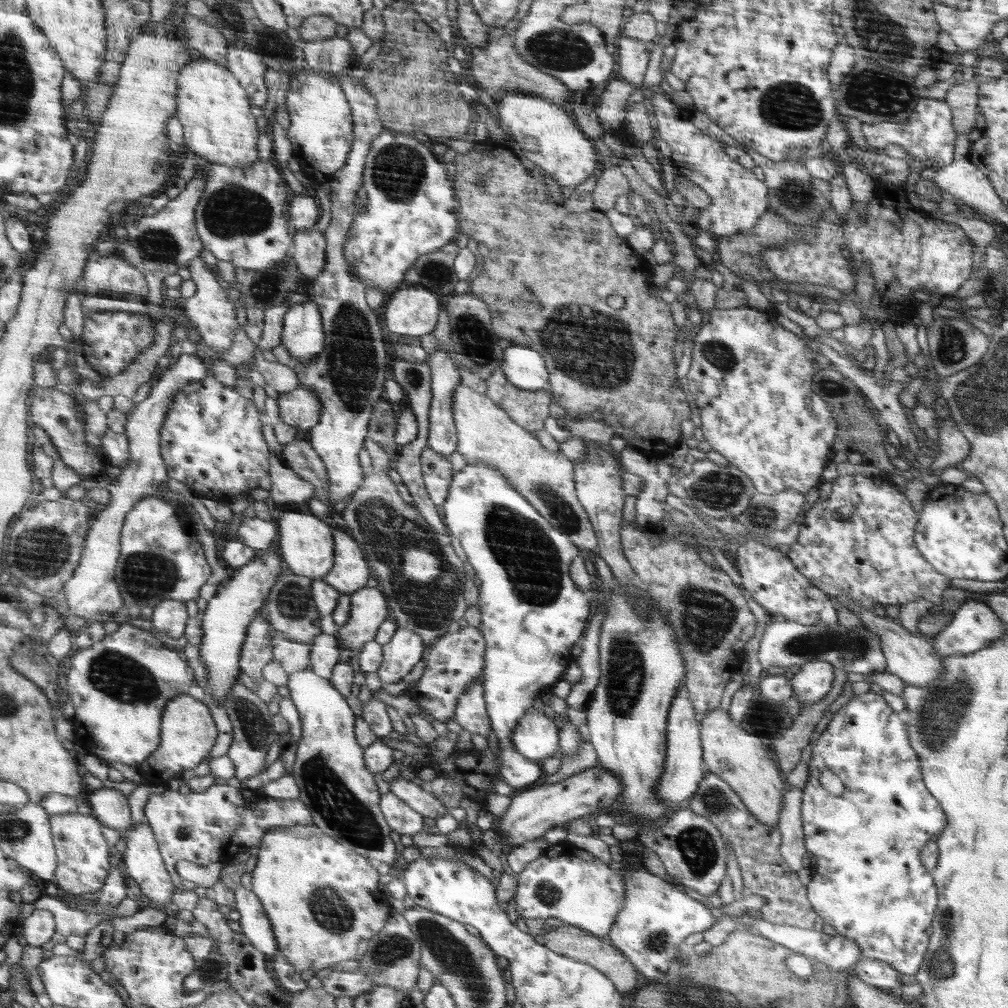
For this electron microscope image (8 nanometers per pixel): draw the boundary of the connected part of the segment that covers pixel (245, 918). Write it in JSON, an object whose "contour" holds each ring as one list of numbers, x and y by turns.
{"contour":[[240,885,236,890,236,909,241,913,240,923,243,933,248,941,260,953,263,953,268,961,278,953,278,945,271,919,263,907,262,901,251,889]]}

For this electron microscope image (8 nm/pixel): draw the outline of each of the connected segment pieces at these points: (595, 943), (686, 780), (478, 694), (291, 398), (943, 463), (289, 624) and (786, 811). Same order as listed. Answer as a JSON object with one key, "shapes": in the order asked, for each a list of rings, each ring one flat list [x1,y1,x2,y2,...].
{"shapes":[[[564,924,561,927,546,928,542,935,546,948,600,970,613,983,616,991,626,994,628,990,636,988,636,982,638,982,636,976,638,974,636,974,635,966,607,940,596,938,593,934,588,934,588,931,569,924]],[[685,686,676,691,674,702,670,708,670,718,668,719,668,756,665,763,663,776,659,779,659,784,654,786,655,793,664,802,682,802,686,798,691,798,699,788,700,781,704,778,702,729,701,722,696,719,698,713,695,711,689,692]],[[475,680,469,690,461,696,455,711,455,720,471,734,480,734,487,738,491,730,491,719,487,712,483,683]],[[303,386,279,394,277,403,280,420,298,430,304,430,304,432,308,432,313,426,316,426,321,417,322,401,315,392]],[[952,418,943,421,939,428,939,449,940,453,934,455,934,462,929,468,931,470,946,469,958,466,970,452,971,444,968,439,959,431]],[[294,573,288,575,280,575,278,582,271,588,270,594,267,596,267,603,265,604,265,613,267,621,272,630,282,632,290,640,300,641,301,643,311,644,317,636,320,635,320,614,316,608,315,600,312,596,312,579,300,576]],[[796,787,784,792,779,821,776,826,780,832,783,832,783,855,788,864,791,864,793,871,805,868,802,860,807,853,801,823,802,797,803,791]]]}

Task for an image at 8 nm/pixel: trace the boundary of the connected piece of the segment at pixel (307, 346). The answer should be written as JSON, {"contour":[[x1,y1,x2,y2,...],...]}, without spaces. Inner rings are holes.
{"contour":[[307,299,301,304,294,303,290,307,283,318,283,333,281,334,281,344,287,348,292,359,297,363,311,363,315,356,322,350,324,346,325,334,323,331,323,322,319,306,312,300]]}

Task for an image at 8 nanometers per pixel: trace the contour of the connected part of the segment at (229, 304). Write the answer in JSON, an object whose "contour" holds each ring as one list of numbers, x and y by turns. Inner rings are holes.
{"contour":[[199,257,190,264,189,270,192,279,198,286,197,292,181,305,189,320,197,325,206,344,220,357,222,353,231,350,232,346,234,346,234,340,238,336,238,329,240,328,238,310,236,304,232,302,228,295,228,286,218,274,214,274,210,270,210,266,206,263,202,257]]}

